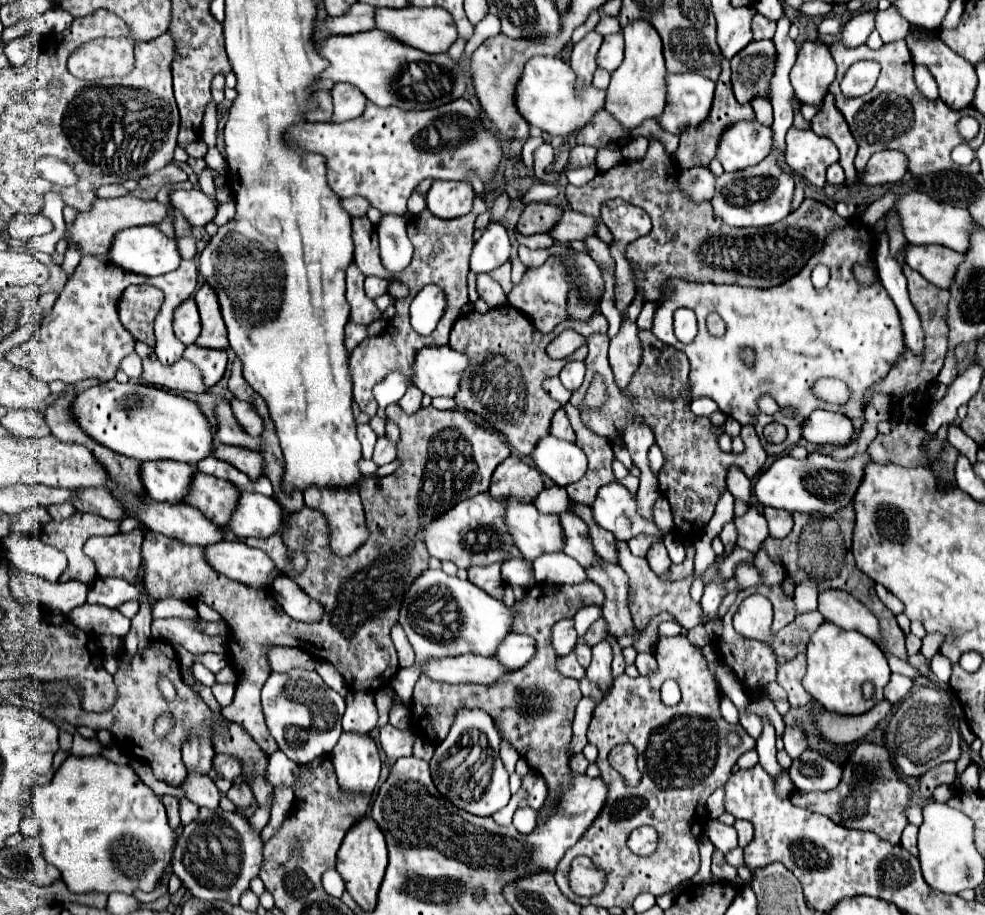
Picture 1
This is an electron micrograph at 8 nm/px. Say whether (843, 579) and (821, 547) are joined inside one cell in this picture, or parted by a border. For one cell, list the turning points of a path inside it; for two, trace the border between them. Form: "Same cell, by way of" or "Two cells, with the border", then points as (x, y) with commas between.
Same cell, by way of (844, 572)

